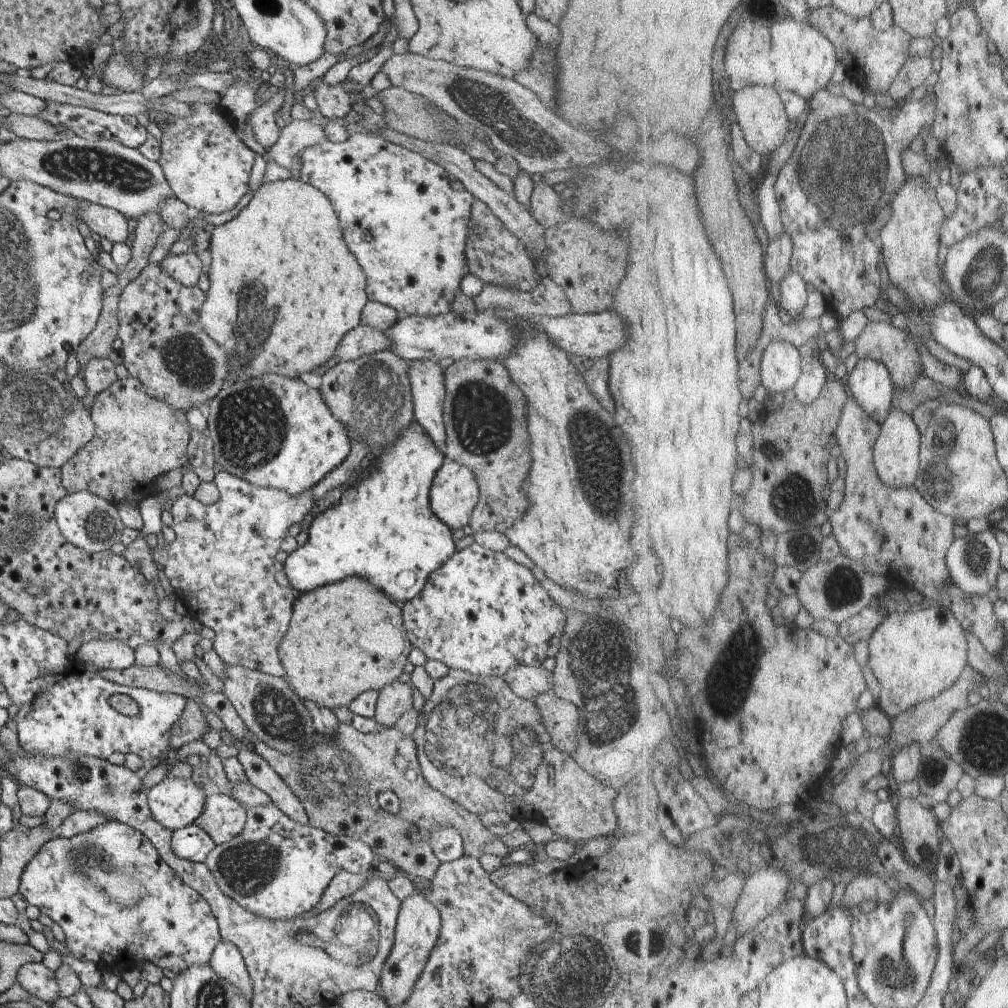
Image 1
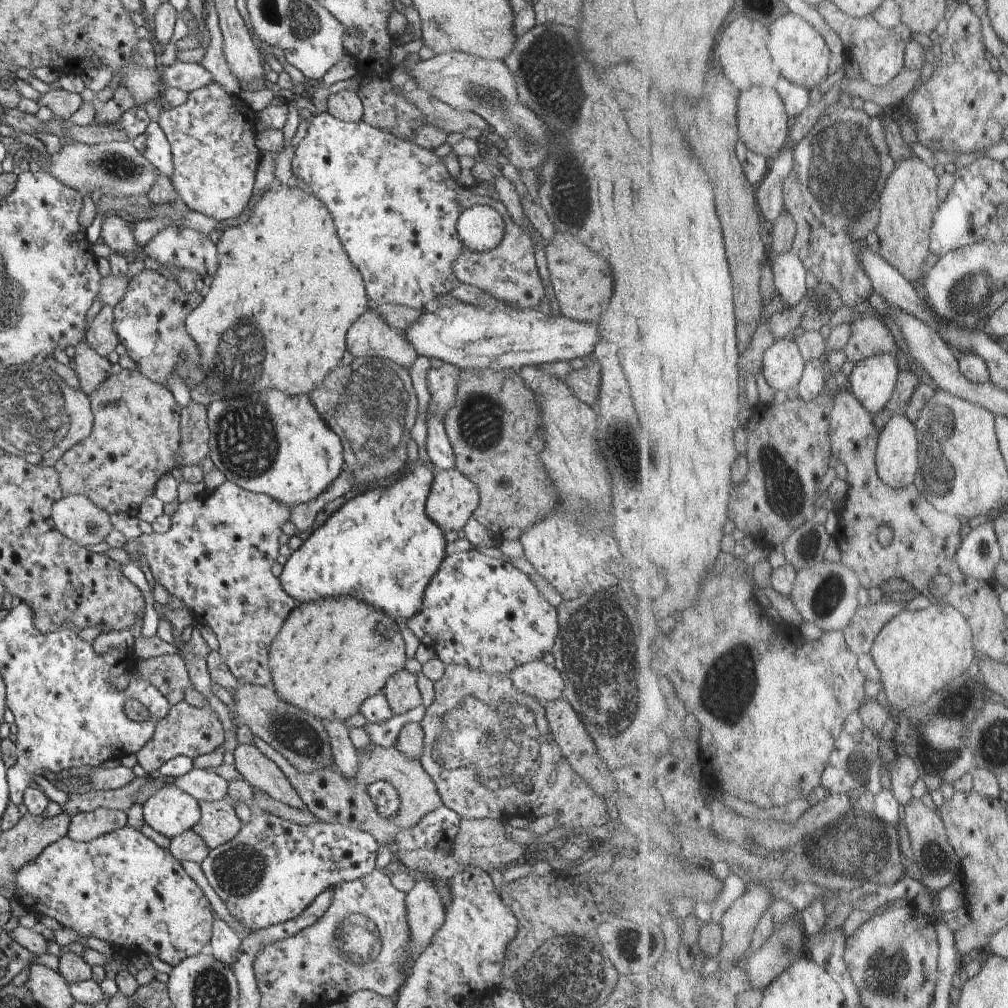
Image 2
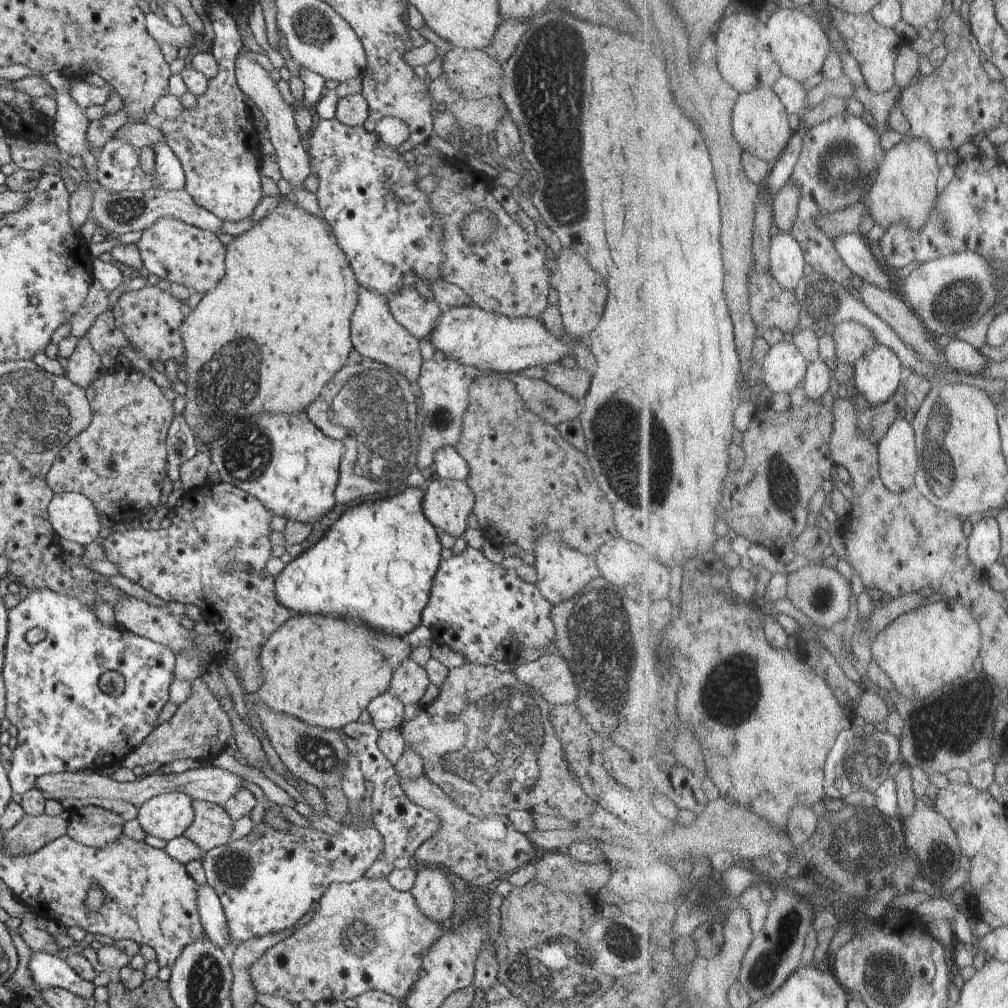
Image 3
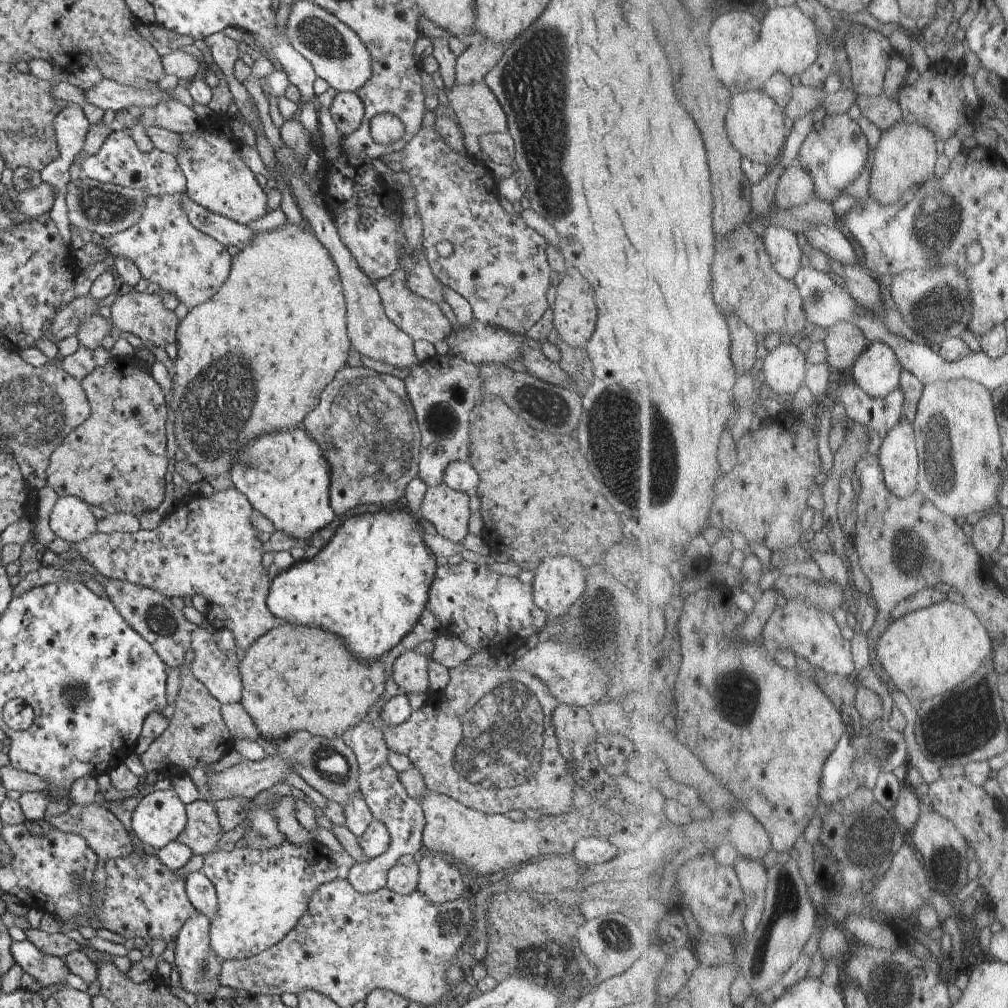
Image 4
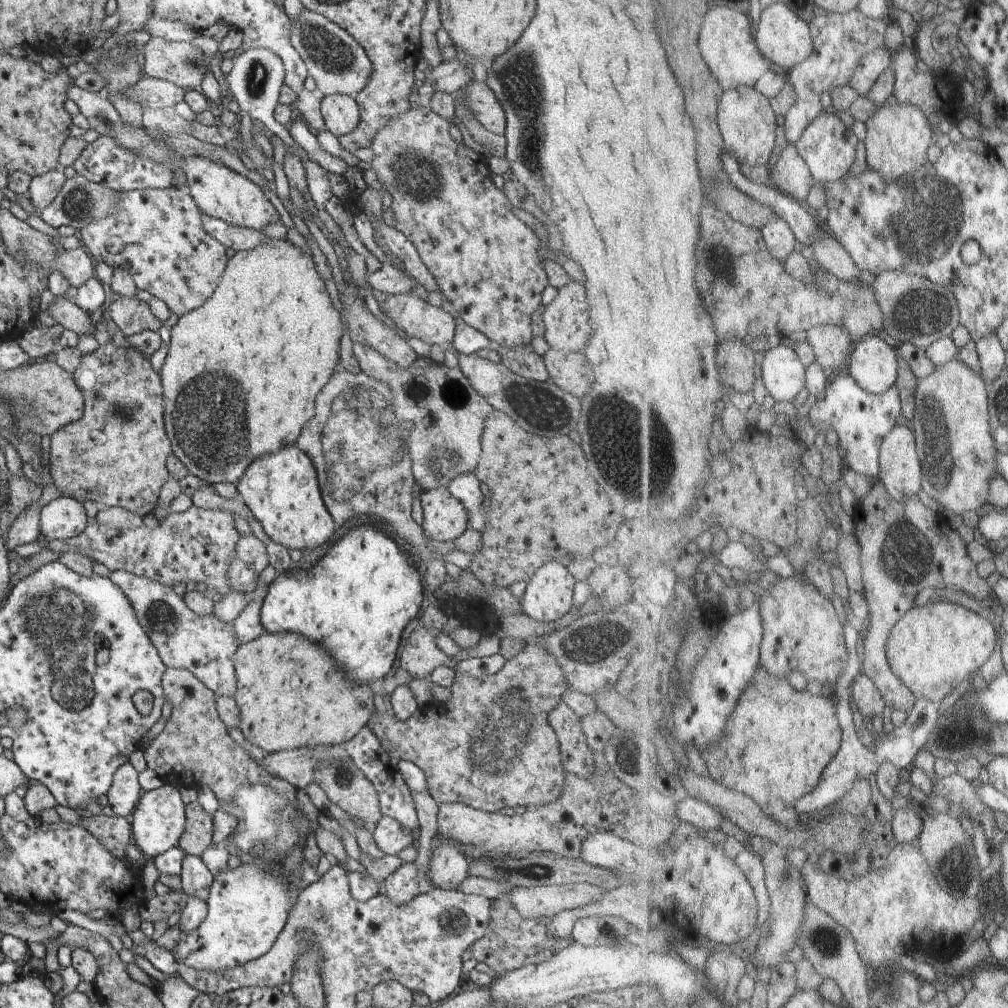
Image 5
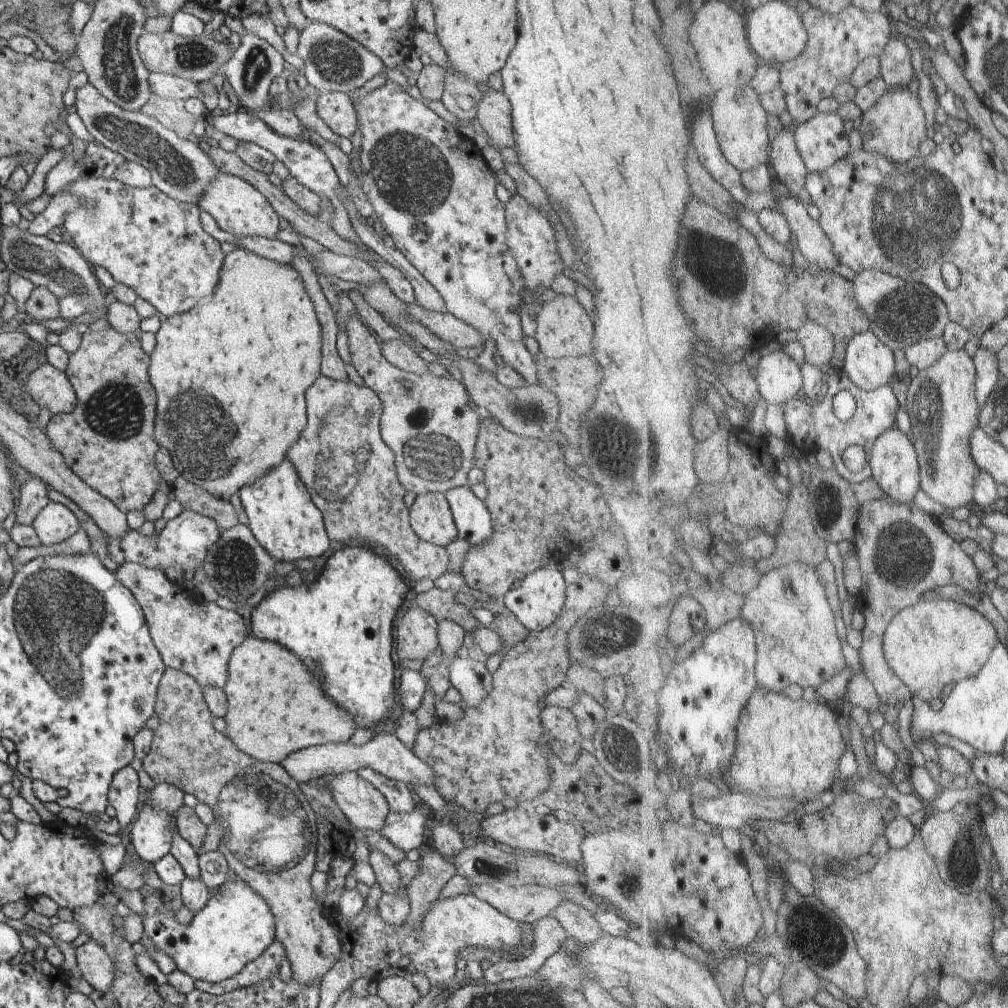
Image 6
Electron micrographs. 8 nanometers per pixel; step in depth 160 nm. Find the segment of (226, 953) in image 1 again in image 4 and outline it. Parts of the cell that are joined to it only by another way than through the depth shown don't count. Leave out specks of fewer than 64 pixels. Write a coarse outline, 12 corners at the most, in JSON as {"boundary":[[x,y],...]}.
{"boundary":[[201,871],[184,880],[192,907],[209,920],[218,912],[212,882]]}

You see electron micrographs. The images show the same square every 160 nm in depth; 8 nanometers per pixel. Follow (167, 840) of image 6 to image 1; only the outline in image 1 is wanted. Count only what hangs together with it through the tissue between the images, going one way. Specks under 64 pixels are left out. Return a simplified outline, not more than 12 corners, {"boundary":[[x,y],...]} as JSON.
{"boundary":[[192,778],[147,791],[154,820],[171,832],[194,823],[206,799]]}

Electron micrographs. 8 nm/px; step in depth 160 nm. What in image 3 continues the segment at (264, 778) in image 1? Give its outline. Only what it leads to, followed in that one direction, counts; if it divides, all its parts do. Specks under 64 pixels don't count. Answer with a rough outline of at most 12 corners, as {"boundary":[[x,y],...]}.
{"boundary":[[234,709],[233,735],[248,766],[261,770],[267,758],[260,740]]}

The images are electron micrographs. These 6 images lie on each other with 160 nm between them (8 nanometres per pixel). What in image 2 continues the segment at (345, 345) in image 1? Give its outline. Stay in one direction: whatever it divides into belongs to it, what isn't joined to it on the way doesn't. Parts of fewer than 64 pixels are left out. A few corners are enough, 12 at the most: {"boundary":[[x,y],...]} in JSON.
{"boundary":[[370,308],[346,335],[356,358],[387,358],[408,370],[418,357],[404,332]]}

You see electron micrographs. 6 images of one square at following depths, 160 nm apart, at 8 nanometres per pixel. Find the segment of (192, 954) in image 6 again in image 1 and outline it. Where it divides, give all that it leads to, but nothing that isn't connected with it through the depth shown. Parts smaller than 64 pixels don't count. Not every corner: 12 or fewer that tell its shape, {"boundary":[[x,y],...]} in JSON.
{"boundary":[[270,803],[205,863],[263,919],[319,905],[365,842],[298,824]]}

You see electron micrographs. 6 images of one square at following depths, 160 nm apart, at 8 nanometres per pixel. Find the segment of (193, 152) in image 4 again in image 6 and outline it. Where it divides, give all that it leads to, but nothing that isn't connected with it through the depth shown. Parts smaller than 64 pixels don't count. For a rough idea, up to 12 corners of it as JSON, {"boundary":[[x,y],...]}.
{"boundary":[[218,173],[196,203],[226,233],[276,239],[279,214],[255,186]]}

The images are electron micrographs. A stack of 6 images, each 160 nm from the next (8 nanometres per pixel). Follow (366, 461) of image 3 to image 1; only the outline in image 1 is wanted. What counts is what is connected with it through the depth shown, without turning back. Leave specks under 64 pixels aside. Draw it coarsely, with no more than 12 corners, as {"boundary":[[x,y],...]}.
{"boundary":[[339,361],[319,389],[351,441],[380,456],[413,420],[410,362]]}

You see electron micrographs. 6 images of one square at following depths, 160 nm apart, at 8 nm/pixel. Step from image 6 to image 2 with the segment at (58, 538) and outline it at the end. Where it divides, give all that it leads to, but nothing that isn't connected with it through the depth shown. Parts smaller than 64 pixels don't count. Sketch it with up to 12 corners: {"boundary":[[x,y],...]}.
{"boundary":[[84,495],[53,502],[60,534],[83,547],[114,529],[111,514]]}

